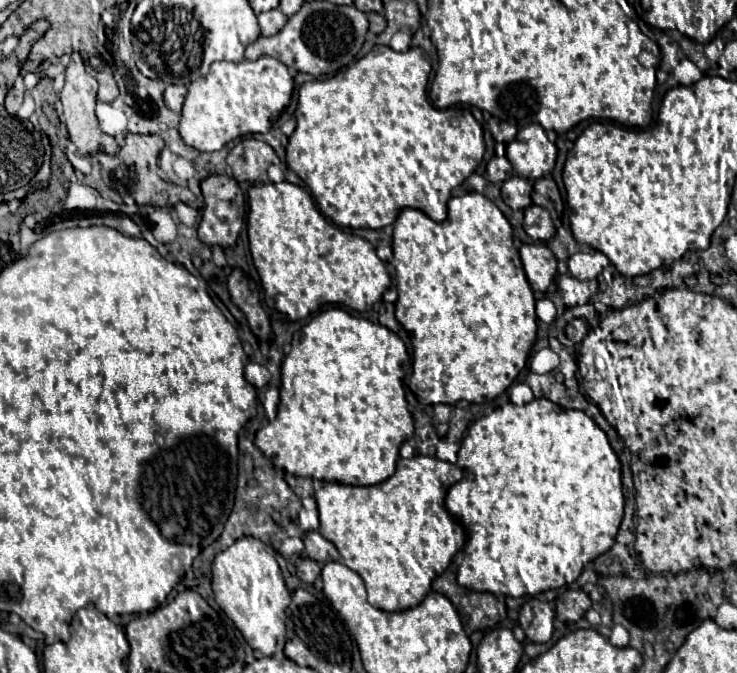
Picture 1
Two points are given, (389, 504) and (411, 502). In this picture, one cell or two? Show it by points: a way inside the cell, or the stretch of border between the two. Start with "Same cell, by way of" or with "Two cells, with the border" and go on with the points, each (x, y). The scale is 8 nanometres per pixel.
Same cell, by way of (388, 502), (402, 491)

